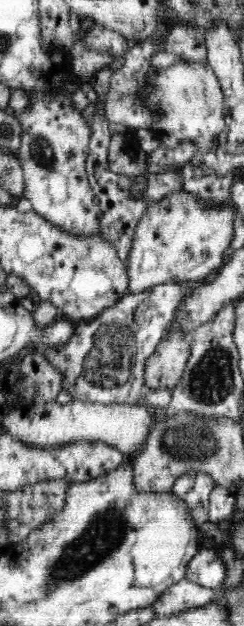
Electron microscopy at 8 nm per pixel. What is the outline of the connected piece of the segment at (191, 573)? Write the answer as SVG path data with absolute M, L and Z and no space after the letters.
M203 546L186 566L186 579L208 589L222 589L226 582L226 565L212 547Z

